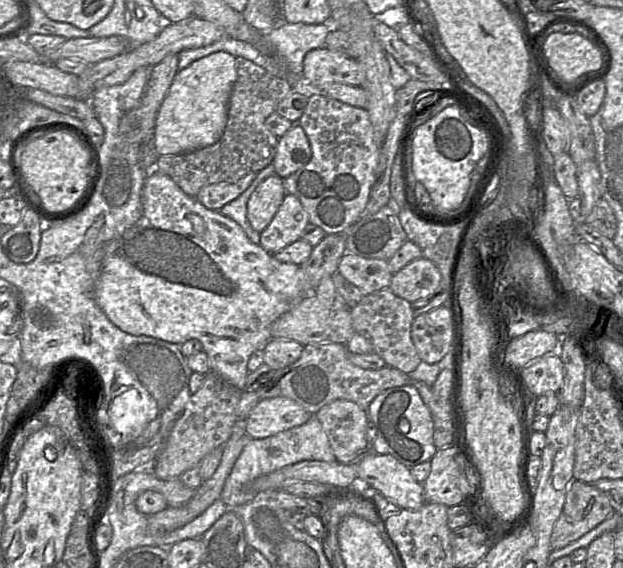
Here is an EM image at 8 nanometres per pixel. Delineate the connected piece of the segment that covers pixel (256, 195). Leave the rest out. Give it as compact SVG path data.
M273 173L252 192L247 203L247 219L261 233L273 220L287 194L283 179Z

